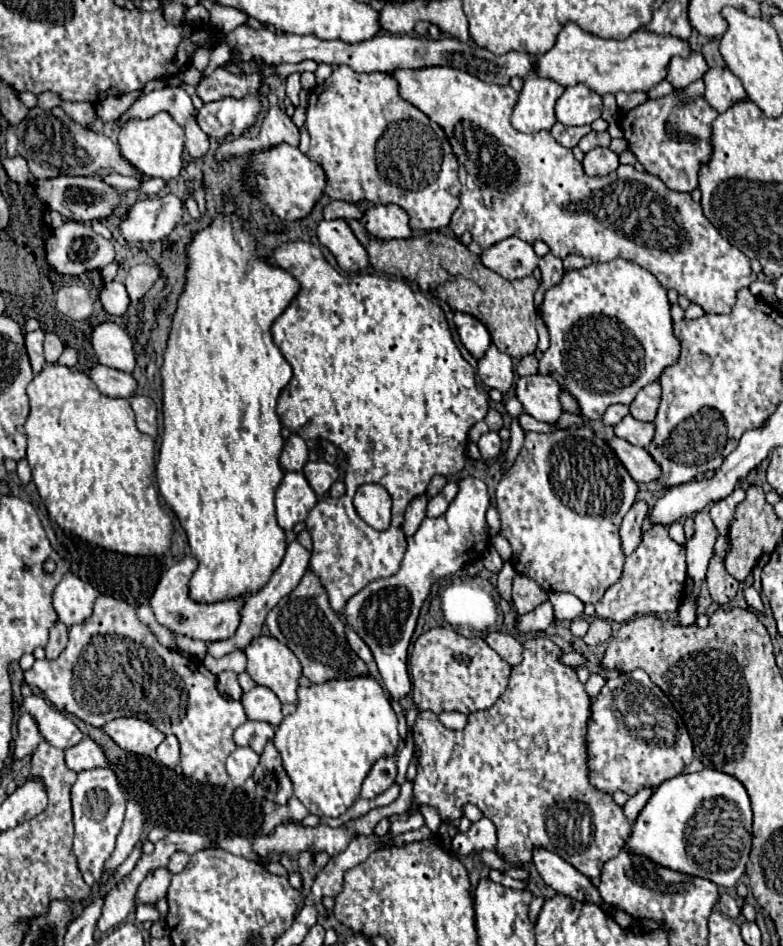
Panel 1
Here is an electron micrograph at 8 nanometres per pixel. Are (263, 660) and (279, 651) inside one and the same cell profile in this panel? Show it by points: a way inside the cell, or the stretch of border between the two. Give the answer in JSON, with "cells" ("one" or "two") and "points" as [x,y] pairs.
{"cells":"one","points":[[260,651]]}

